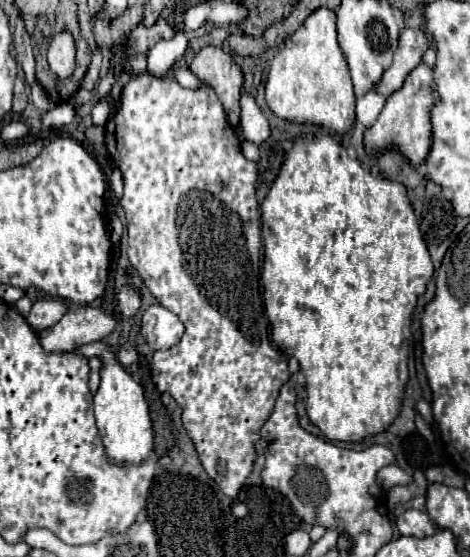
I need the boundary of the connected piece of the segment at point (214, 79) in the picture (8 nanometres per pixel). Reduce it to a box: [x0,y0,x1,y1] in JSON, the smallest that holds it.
[190,46,244,126]

